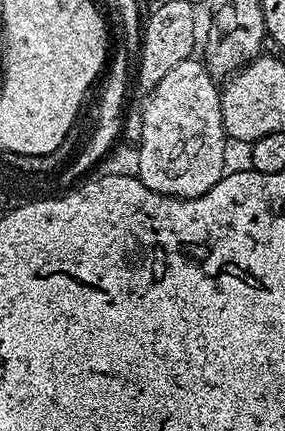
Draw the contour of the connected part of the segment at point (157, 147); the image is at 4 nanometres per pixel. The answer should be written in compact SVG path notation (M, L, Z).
M197 59L181 61L181 65L165 73L143 107L143 128L139 131L137 177L146 188L175 199L205 195L228 170L229 143L223 130L221 91L206 66Z

